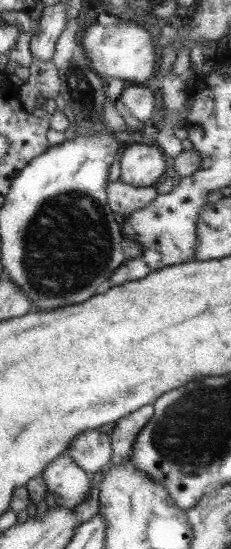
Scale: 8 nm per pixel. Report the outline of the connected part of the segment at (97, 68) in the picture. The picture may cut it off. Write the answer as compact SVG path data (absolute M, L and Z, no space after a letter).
M124 16L117 24L111 26L100 26L92 24L82 37L81 46L90 60L90 68L104 82L110 80L122 80L128 84L144 84L152 72L157 69L159 56L156 48L152 45L151 35L145 28L138 28L138 24L130 22Z

